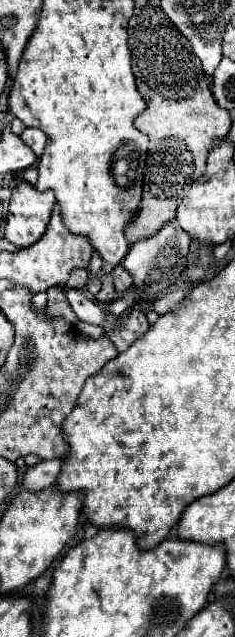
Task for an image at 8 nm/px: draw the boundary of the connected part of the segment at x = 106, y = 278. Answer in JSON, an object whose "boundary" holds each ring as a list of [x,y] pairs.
{"boundary":[[[105,272],[105,274],[101,276],[101,280],[103,280],[103,288],[101,288],[101,292],[97,294],[97,300],[99,300],[99,302],[115,300],[115,298],[117,298],[117,292],[115,292],[113,282],[111,282],[111,272]]]}

